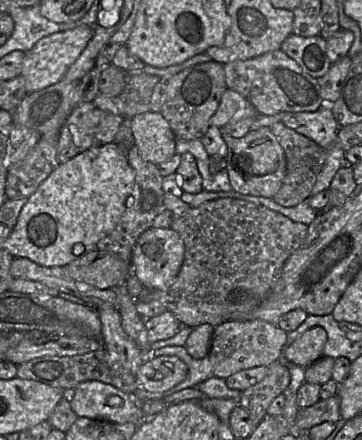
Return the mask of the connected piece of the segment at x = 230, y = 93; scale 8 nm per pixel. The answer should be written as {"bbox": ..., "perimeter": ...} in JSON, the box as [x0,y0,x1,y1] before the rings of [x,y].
{"bbox":[210,88,259,128],"perimeter":[[[227,88],[216,112],[210,118],[210,125],[222,128],[230,121],[259,115],[256,108],[240,93]]]}

